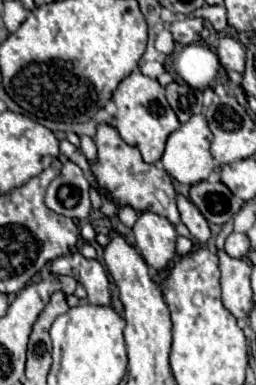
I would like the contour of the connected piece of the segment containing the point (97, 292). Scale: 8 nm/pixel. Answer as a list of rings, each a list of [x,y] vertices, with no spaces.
[[[80,252],[60,256],[52,262],[52,272],[76,278],[88,292],[88,302],[110,304],[108,276],[98,260],[88,260]]]

